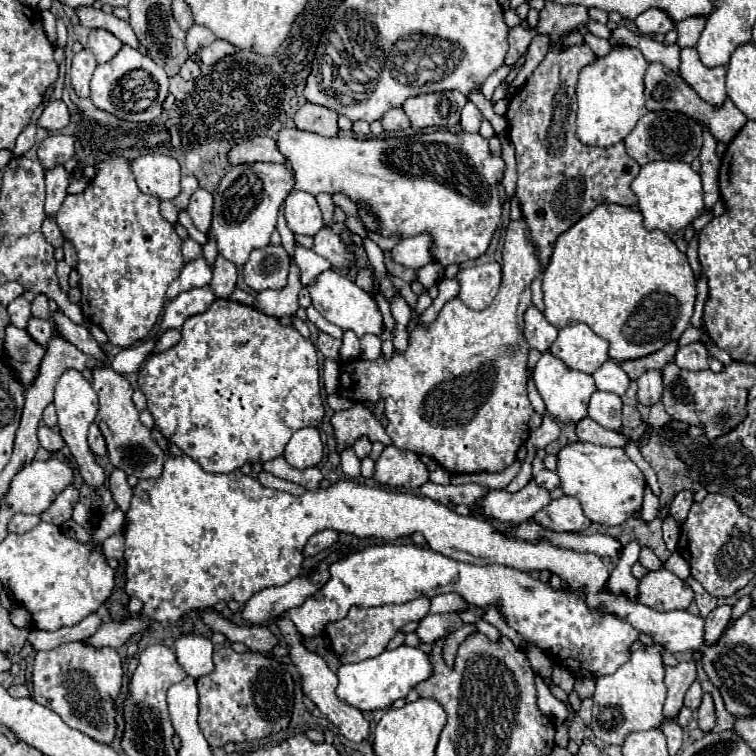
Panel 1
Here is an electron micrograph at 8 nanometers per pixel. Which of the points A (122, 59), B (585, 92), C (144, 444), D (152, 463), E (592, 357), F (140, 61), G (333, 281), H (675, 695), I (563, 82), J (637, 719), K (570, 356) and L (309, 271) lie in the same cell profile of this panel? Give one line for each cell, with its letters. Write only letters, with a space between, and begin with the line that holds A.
A F
B
C D
E K
G
H
I
J
L

